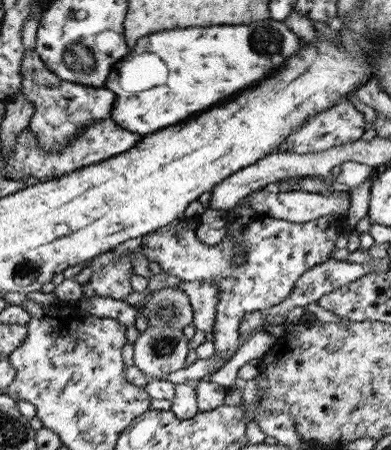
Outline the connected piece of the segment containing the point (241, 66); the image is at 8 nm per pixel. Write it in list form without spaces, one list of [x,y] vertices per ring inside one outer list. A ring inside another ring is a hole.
[[[272,18],[243,25],[177,28],[149,34],[116,62],[106,79],[105,87],[116,95],[111,120],[118,127],[142,137],[156,134],[158,130],[176,126],[176,122],[180,124],[184,120],[196,118],[196,114],[268,78],[286,58],[295,55],[300,47],[300,37],[290,31],[283,21]]]

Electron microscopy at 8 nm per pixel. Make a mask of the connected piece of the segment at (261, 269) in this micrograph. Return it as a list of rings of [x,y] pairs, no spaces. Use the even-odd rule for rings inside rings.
[[[328,215],[305,223],[267,218],[260,220],[260,224],[249,224],[241,234],[248,247],[248,258],[238,268],[232,266],[233,236],[229,228],[220,244],[208,246],[196,236],[201,225],[199,217],[183,223],[172,221],[161,229],[145,234],[140,250],[148,256],[148,261],[156,262],[170,276],[188,282],[209,280],[217,284],[219,293],[215,306],[213,343],[215,354],[223,354],[237,348],[239,322],[245,314],[254,310],[266,312],[280,304],[290,294],[294,283],[302,274],[332,259],[330,254],[342,232],[342,222],[340,216]]]

